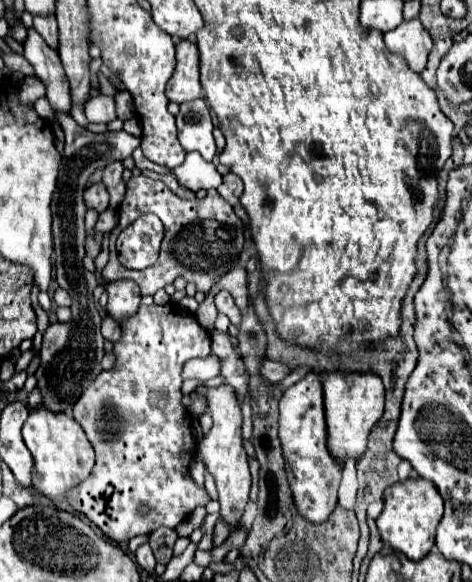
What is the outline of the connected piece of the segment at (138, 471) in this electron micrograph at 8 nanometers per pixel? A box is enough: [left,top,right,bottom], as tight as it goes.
[66,303,210,543]

